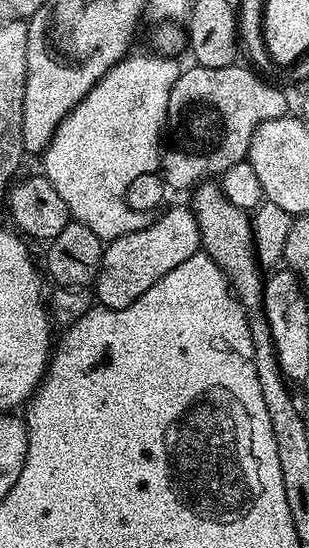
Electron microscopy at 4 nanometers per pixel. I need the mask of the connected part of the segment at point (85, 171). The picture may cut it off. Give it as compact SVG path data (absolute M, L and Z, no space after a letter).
M132 51L116 63L102 79L90 89L79 106L64 119L51 137L51 142L41 154L42 172L57 187L57 195L65 199L72 218L79 221L93 235L103 242L112 241L121 235L129 235L134 230L141 231L141 219L135 219L133 211L125 203L125 191L137 175L153 173L159 169L161 138L167 124L169 107L169 90L177 83L181 65L171 55L160 55L158 52L138 53Z

